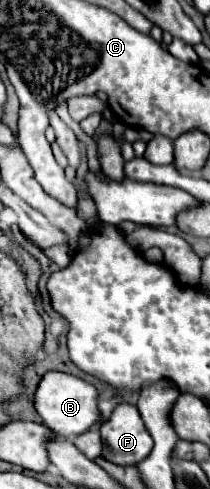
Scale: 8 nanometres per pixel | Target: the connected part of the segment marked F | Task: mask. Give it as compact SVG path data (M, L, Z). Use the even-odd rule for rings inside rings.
M119 403L119 407L115 407L111 417L105 423L101 423L101 437L103 437L103 443L107 445L105 459L119 465L137 465L141 463L141 459L145 459L153 451L153 439L145 429L139 409L129 403Z

